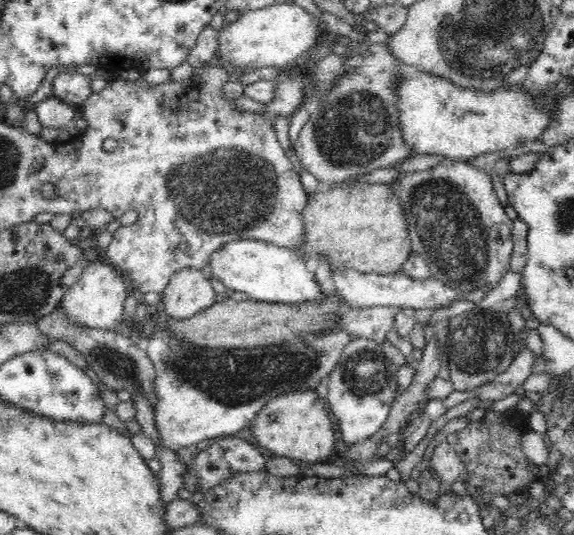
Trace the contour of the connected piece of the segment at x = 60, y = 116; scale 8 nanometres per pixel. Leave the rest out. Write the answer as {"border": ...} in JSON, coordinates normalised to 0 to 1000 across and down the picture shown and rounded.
{"border":[[[92,176],[61,193],[57,207],[75,239],[99,243],[118,241],[136,211],[132,200],[113,194]]]}

